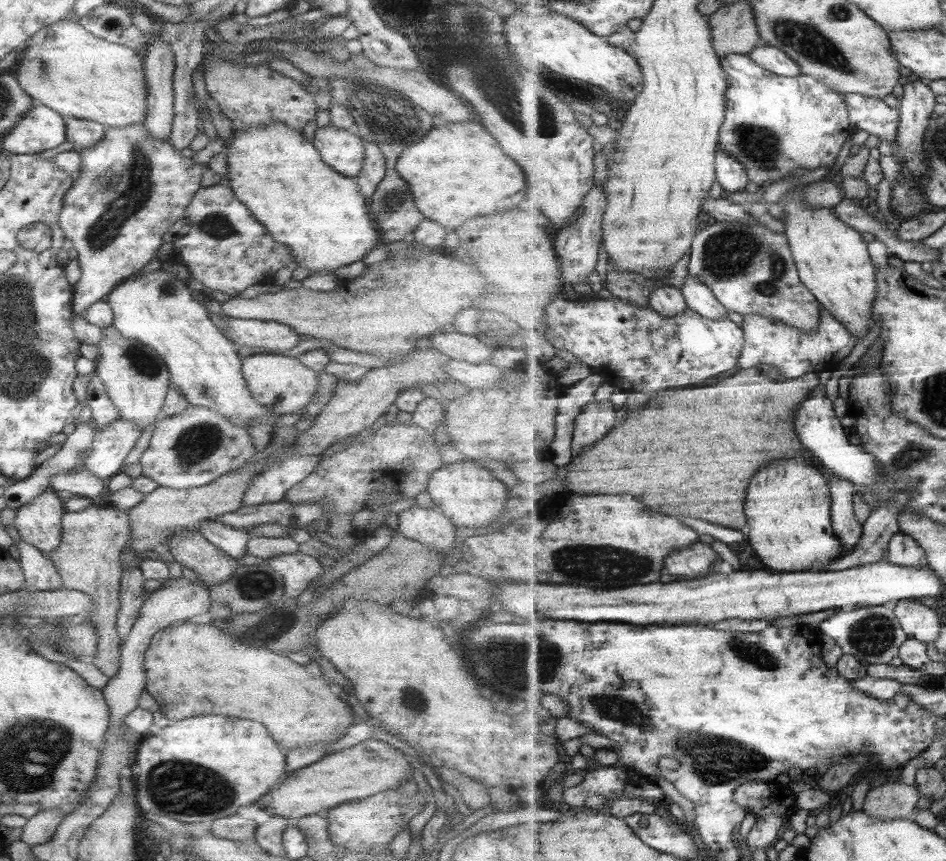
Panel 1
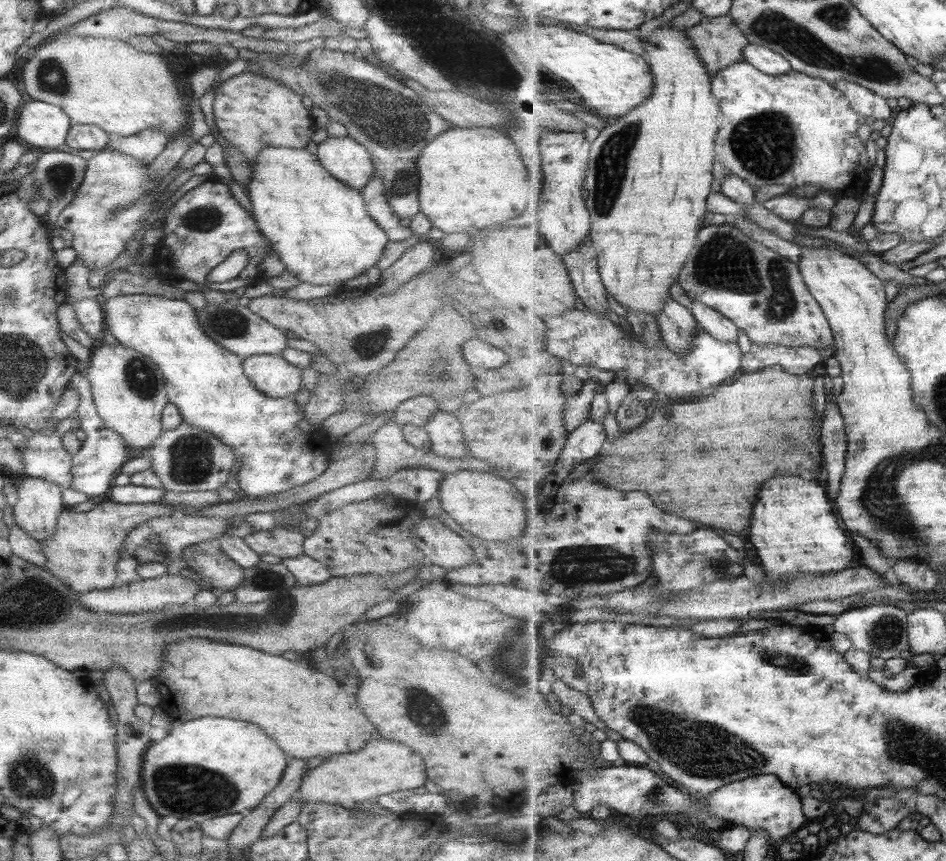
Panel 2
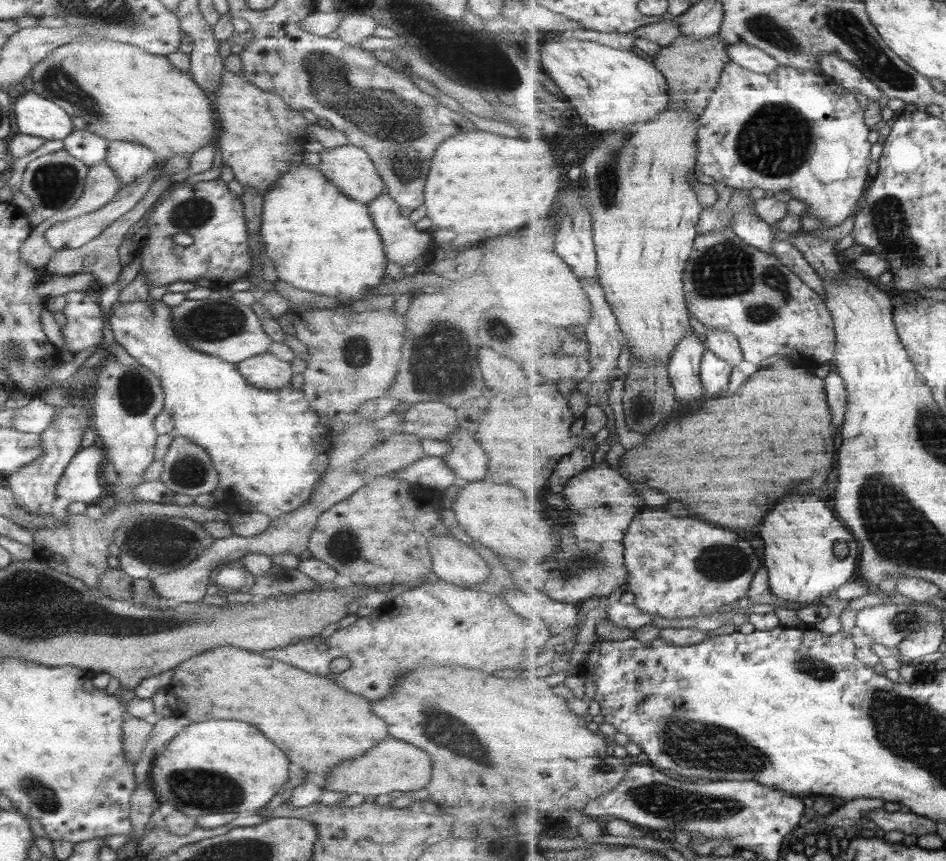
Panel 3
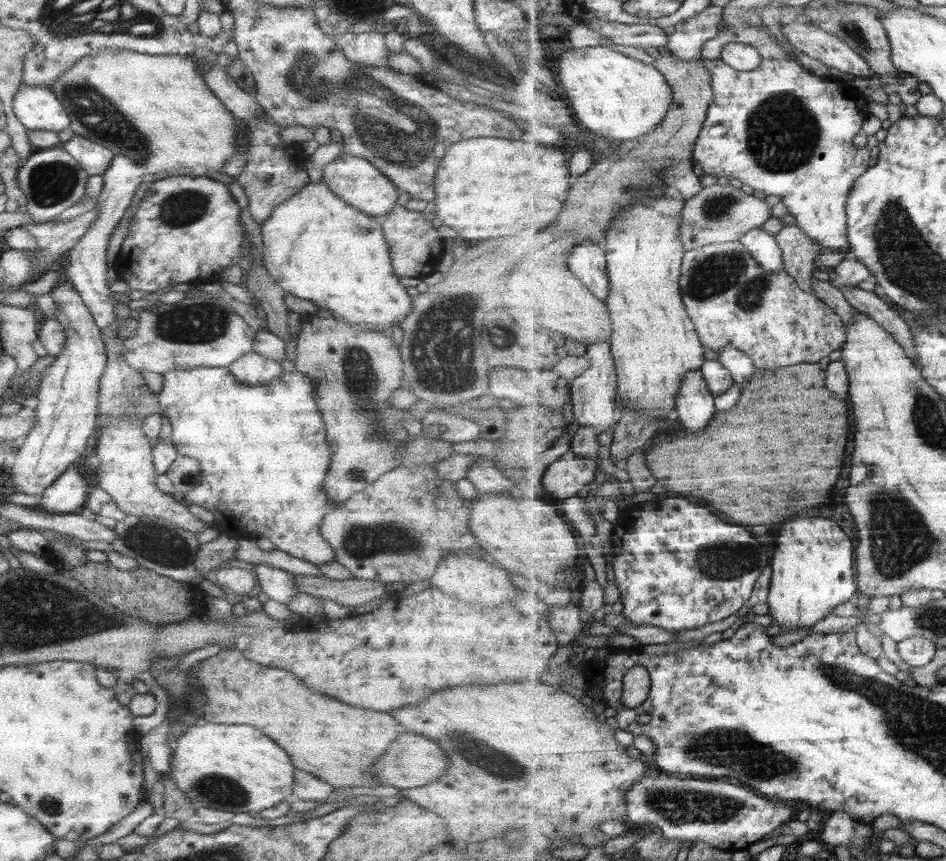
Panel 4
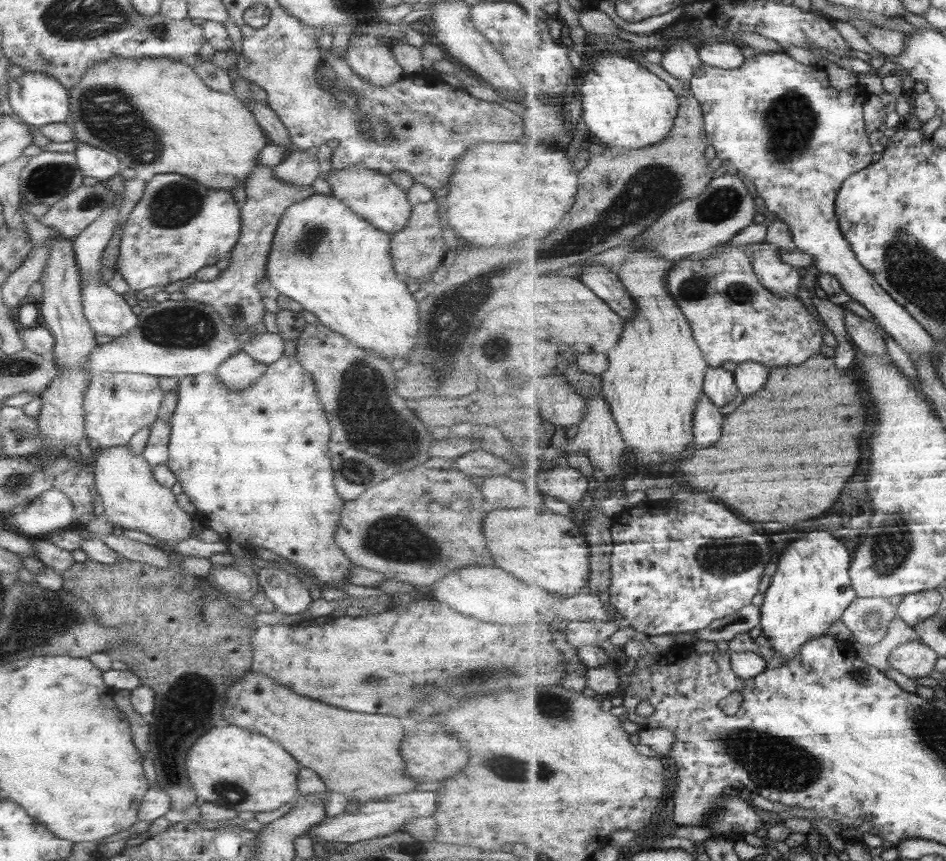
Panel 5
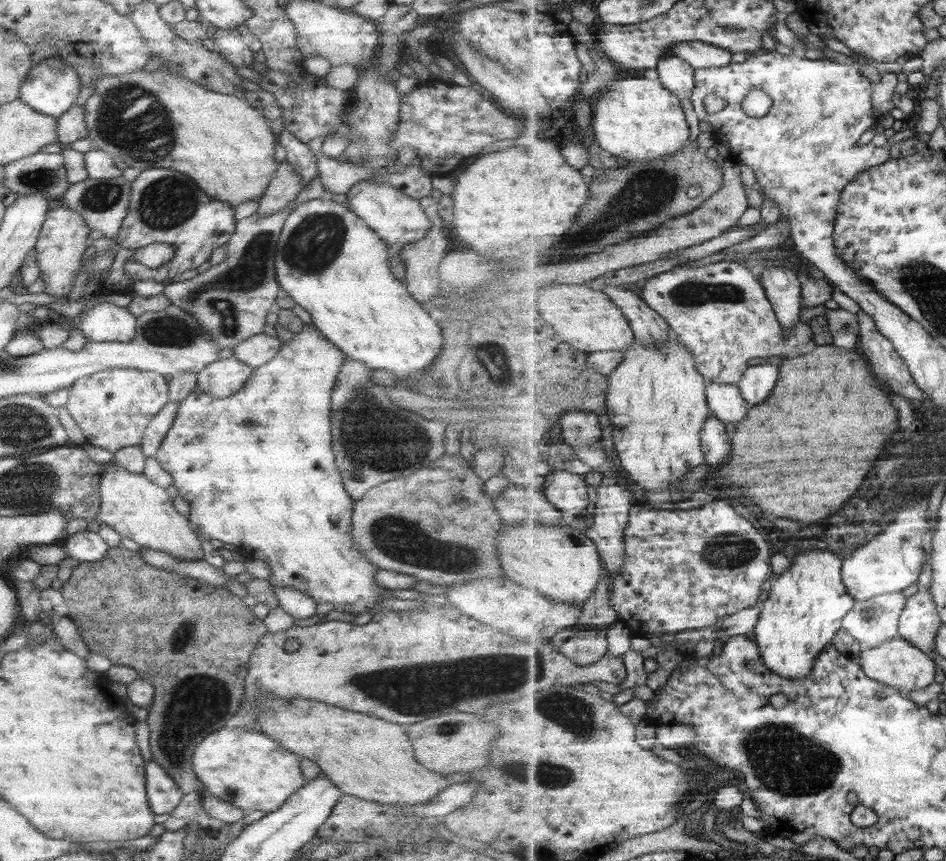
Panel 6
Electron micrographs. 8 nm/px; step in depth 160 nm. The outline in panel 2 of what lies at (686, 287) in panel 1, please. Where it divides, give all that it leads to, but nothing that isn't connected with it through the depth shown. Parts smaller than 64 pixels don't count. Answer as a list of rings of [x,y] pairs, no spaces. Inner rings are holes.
[[[698,300],[692,301],[691,310],[700,328],[704,328],[713,338],[721,342],[736,342],[739,338],[740,327],[718,310]]]

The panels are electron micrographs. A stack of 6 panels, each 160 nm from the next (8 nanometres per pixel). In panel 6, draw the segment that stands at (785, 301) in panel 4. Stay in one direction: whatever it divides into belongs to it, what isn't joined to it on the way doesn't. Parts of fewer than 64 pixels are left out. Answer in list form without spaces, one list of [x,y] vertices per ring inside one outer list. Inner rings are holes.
[[[722,260],[704,267],[687,267],[659,273],[643,282],[639,294],[670,324],[671,330],[678,334],[678,341],[694,354],[696,367],[707,382],[739,385],[747,369],[747,360],[773,356],[793,358],[807,354],[813,348],[813,332],[809,323],[800,321],[793,332],[784,332],[761,281],[750,268],[736,260]]]

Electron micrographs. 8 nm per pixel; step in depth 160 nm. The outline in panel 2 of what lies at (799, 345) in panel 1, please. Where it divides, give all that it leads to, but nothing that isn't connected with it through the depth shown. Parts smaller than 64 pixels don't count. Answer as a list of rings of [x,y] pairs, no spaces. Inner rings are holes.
[[[753,343],[750,351],[744,354],[742,370],[754,373],[771,366],[781,365],[791,374],[807,374],[823,366],[823,351],[822,348],[812,346],[791,348],[780,344],[757,346]]]

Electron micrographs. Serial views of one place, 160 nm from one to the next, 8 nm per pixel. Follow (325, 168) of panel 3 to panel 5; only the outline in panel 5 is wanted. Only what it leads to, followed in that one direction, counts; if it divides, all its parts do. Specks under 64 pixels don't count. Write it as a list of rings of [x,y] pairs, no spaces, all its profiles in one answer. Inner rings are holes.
[[[348,166],[341,170],[332,169],[325,181],[331,188],[330,194],[333,198],[340,200],[353,211],[353,214],[365,219],[371,226],[385,234],[399,232],[408,221],[412,206],[407,202],[406,192],[393,184],[386,175],[364,166]]]

